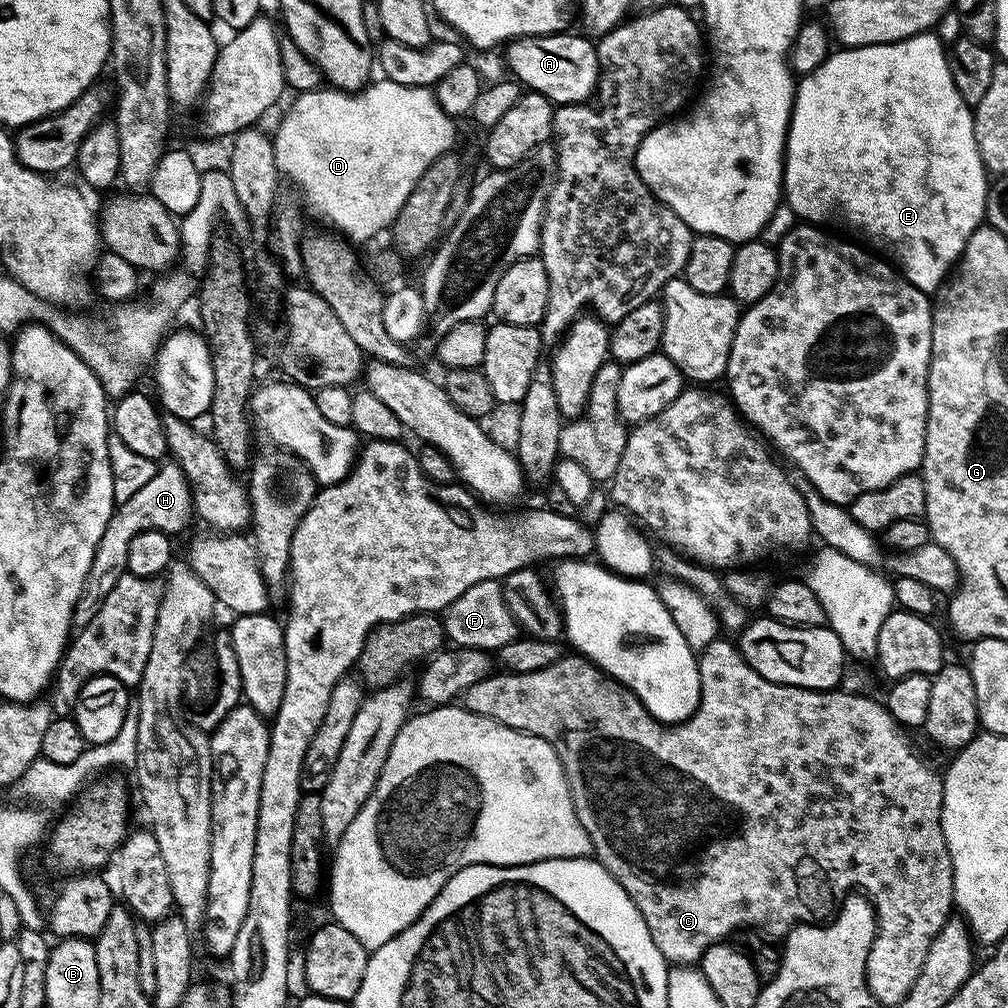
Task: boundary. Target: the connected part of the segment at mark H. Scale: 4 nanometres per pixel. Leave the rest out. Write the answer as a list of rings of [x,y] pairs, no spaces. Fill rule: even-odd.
[[[175,462],[161,463],[156,469],[154,478],[150,478],[150,482],[146,482],[146,486],[138,490],[138,494],[131,496],[125,504],[119,505],[113,511],[110,522],[96,547],[88,577],[84,579],[84,589],[76,603],[76,612],[72,615],[73,625],[77,629],[84,628],[86,622],[90,622],[90,618],[96,613],[97,606],[114,588],[114,582],[118,582],[118,578],[124,575],[128,567],[128,544],[135,536],[155,528],[160,532],[177,534],[176,532],[182,531],[187,526],[188,519],[193,519],[193,516],[192,488],[184,477],[184,472]]]

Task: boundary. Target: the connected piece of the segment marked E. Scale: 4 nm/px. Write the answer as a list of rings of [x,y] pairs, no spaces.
[[[935,31],[920,32],[917,36],[889,44],[861,48],[841,47],[836,51],[828,55],[813,72],[803,73],[796,84],[796,99],[792,101],[792,119],[788,121],[788,134],[784,146],[783,199],[801,221],[827,226],[832,230],[845,228],[846,231],[853,232],[848,234],[857,241],[871,246],[881,257],[891,261],[900,275],[905,276],[918,290],[929,294],[935,293],[963,254],[970,234],[974,234],[974,230],[981,227],[986,216],[990,176],[978,150],[972,121],[973,109],[964,101],[962,94],[958,94],[958,86],[954,86],[945,41],[941,40]]]

